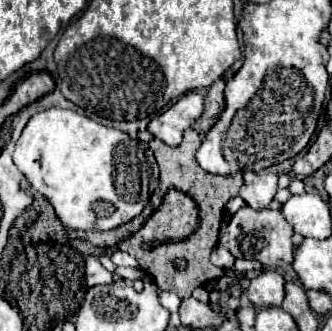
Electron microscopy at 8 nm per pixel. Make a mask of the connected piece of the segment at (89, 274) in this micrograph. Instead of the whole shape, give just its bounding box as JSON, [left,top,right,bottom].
[86,256,112,286]

